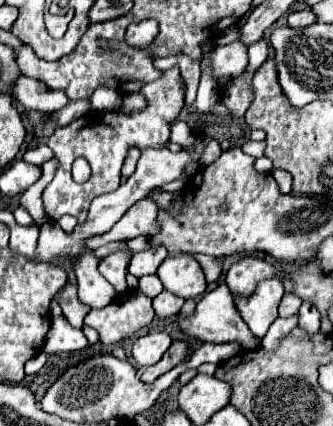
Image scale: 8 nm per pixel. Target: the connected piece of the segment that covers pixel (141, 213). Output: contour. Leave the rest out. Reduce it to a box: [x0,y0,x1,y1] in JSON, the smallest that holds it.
[90,197,158,249]

